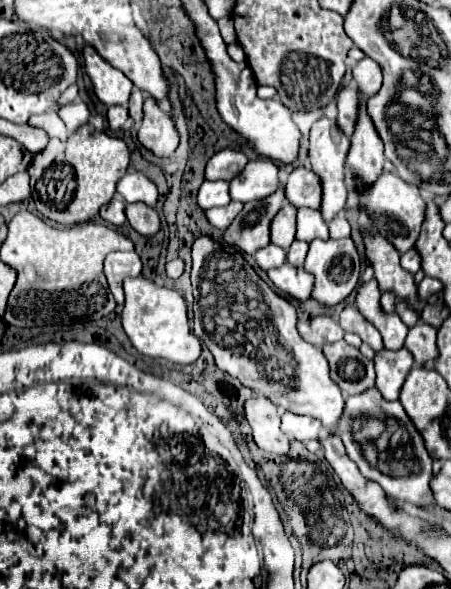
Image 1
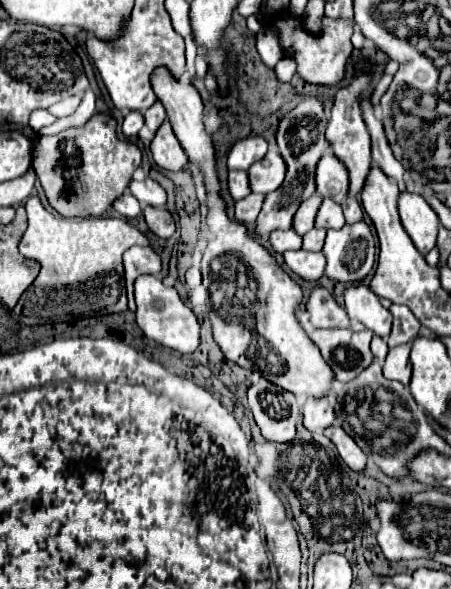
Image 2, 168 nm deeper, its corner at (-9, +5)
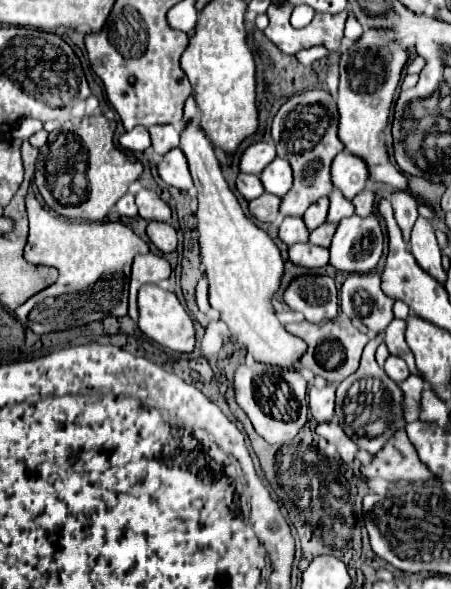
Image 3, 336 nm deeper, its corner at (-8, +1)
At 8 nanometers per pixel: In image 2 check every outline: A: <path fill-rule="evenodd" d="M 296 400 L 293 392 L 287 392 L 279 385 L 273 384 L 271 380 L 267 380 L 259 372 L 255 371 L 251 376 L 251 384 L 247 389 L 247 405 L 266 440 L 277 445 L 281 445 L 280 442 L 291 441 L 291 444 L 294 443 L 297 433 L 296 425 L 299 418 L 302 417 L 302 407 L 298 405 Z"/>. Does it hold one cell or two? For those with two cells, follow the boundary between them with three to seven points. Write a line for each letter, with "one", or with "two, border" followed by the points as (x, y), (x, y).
A: one

